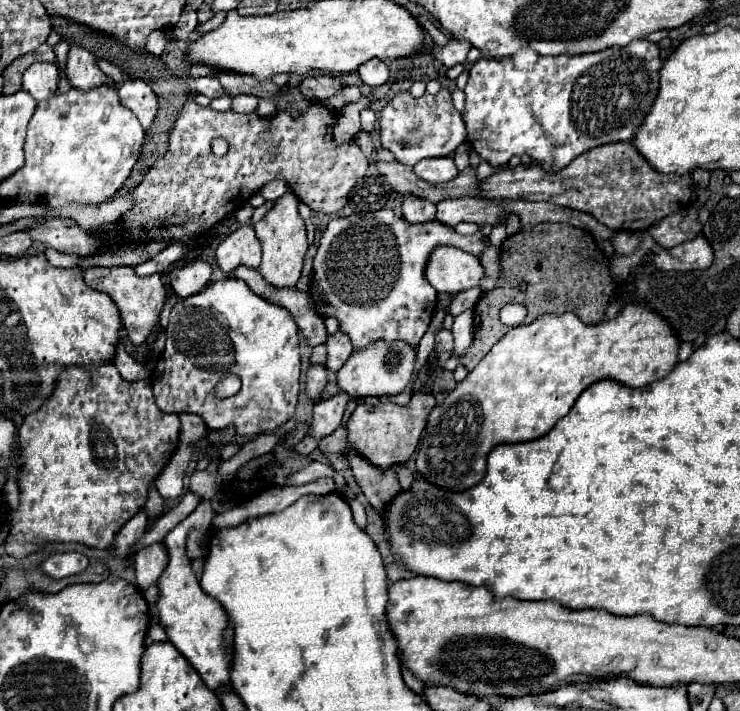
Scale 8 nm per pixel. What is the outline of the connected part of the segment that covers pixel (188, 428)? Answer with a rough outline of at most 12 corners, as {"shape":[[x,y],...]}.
{"shape":[[180,412],[182,442],[194,442],[206,434],[196,414]]}

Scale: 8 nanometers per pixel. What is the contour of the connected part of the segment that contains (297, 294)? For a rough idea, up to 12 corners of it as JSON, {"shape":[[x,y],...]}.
{"shape":[[240,266],[232,276],[244,280],[264,300],[294,316],[308,344],[326,342],[324,320],[310,292],[276,288],[260,270]]}

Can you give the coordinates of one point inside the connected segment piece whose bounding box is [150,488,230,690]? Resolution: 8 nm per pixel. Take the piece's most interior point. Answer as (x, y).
(194, 622)

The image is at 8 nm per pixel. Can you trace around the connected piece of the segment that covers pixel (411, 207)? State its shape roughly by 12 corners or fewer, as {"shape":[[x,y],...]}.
{"shape":[[418,196],[402,198],[402,216],[412,224],[434,220],[436,206]]}

